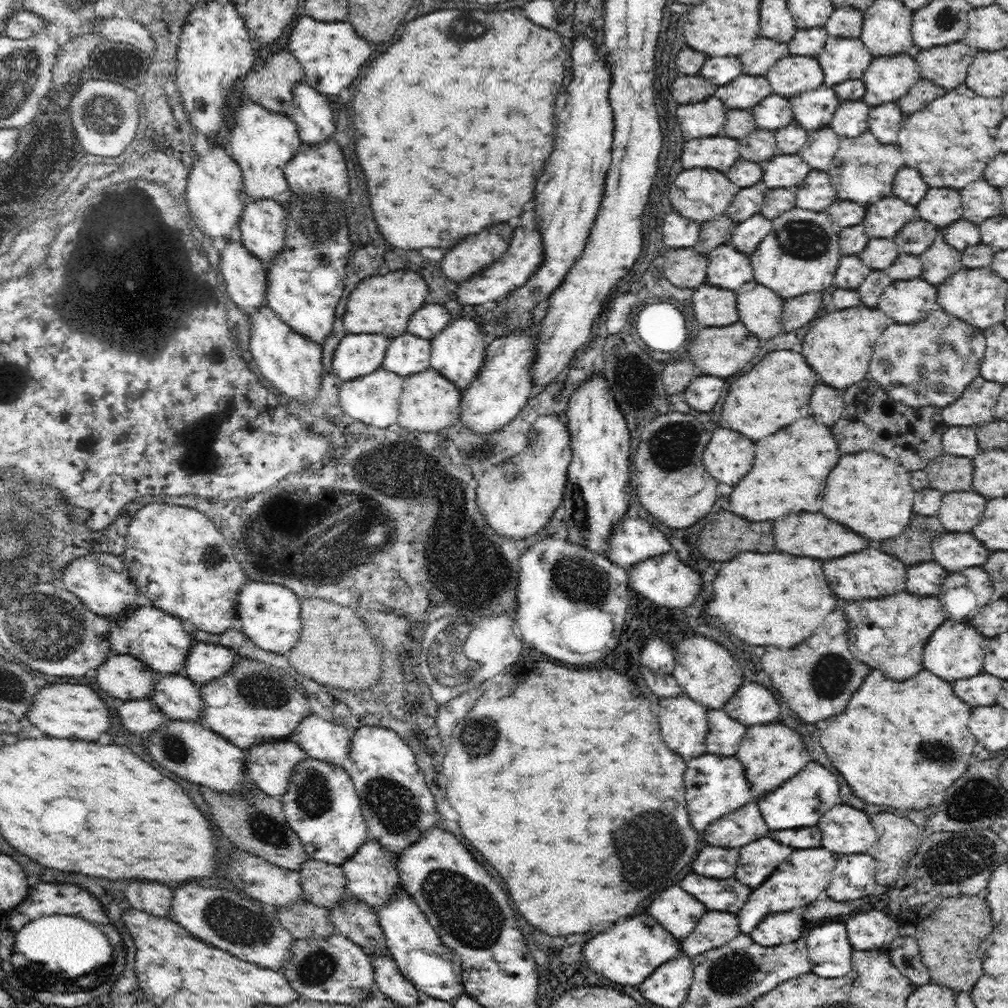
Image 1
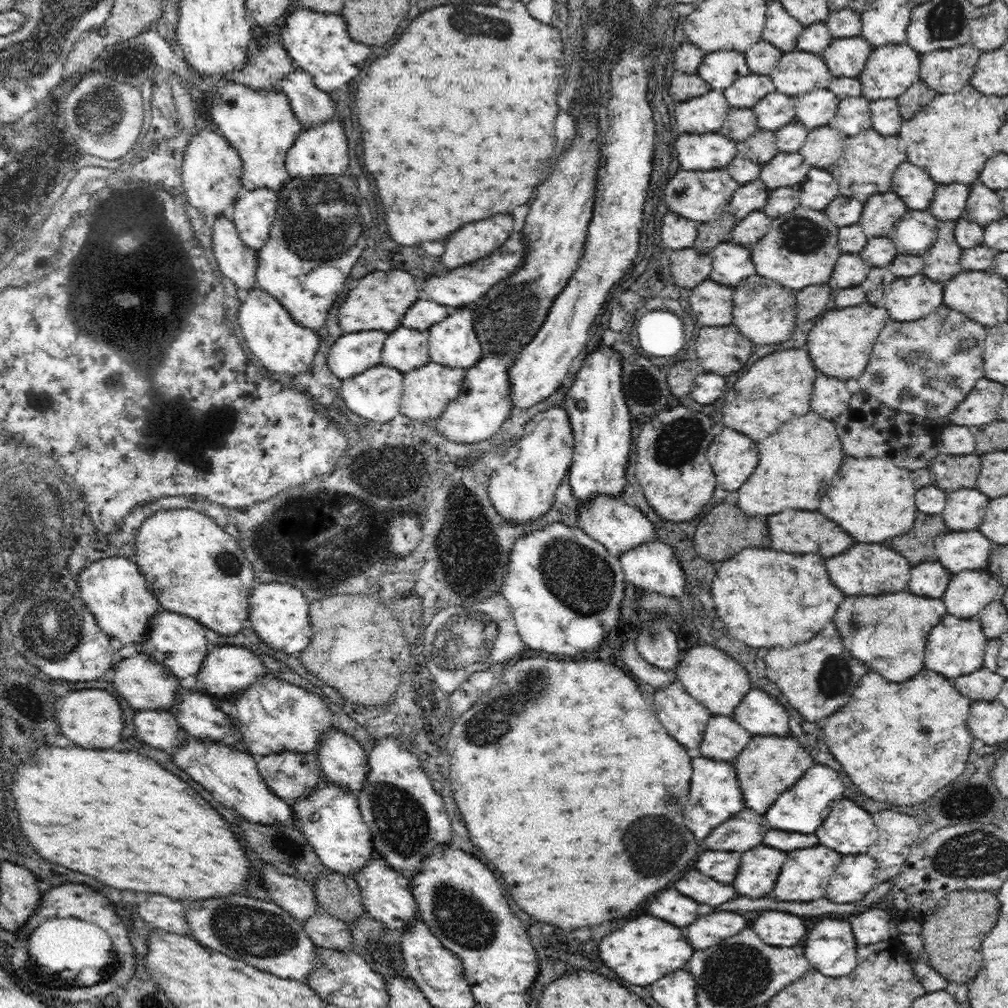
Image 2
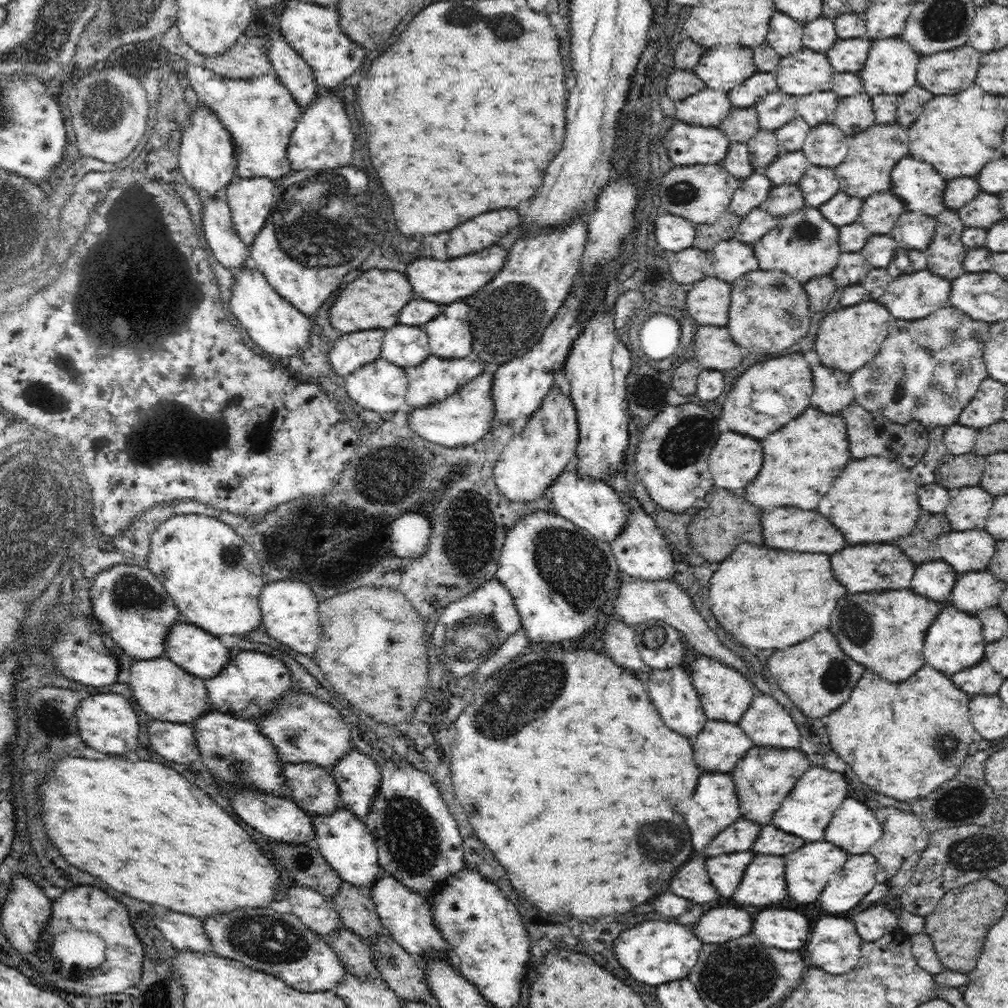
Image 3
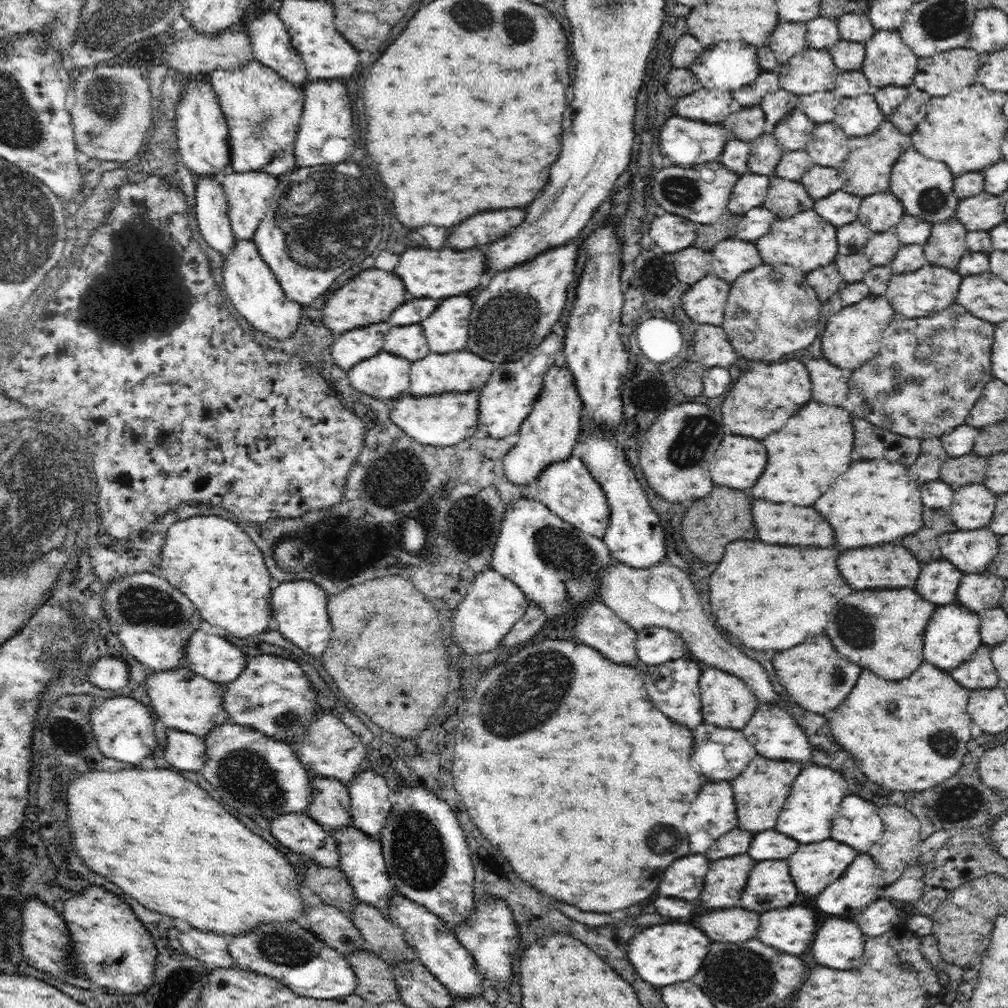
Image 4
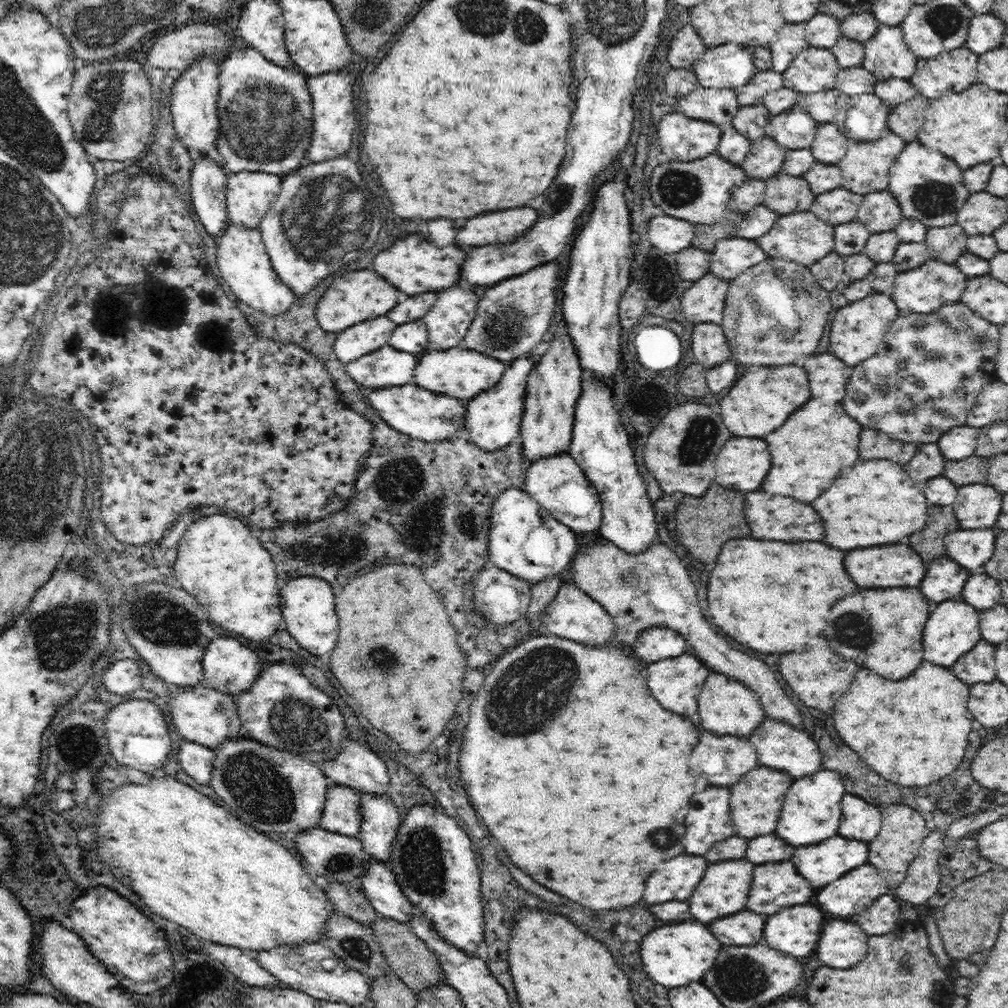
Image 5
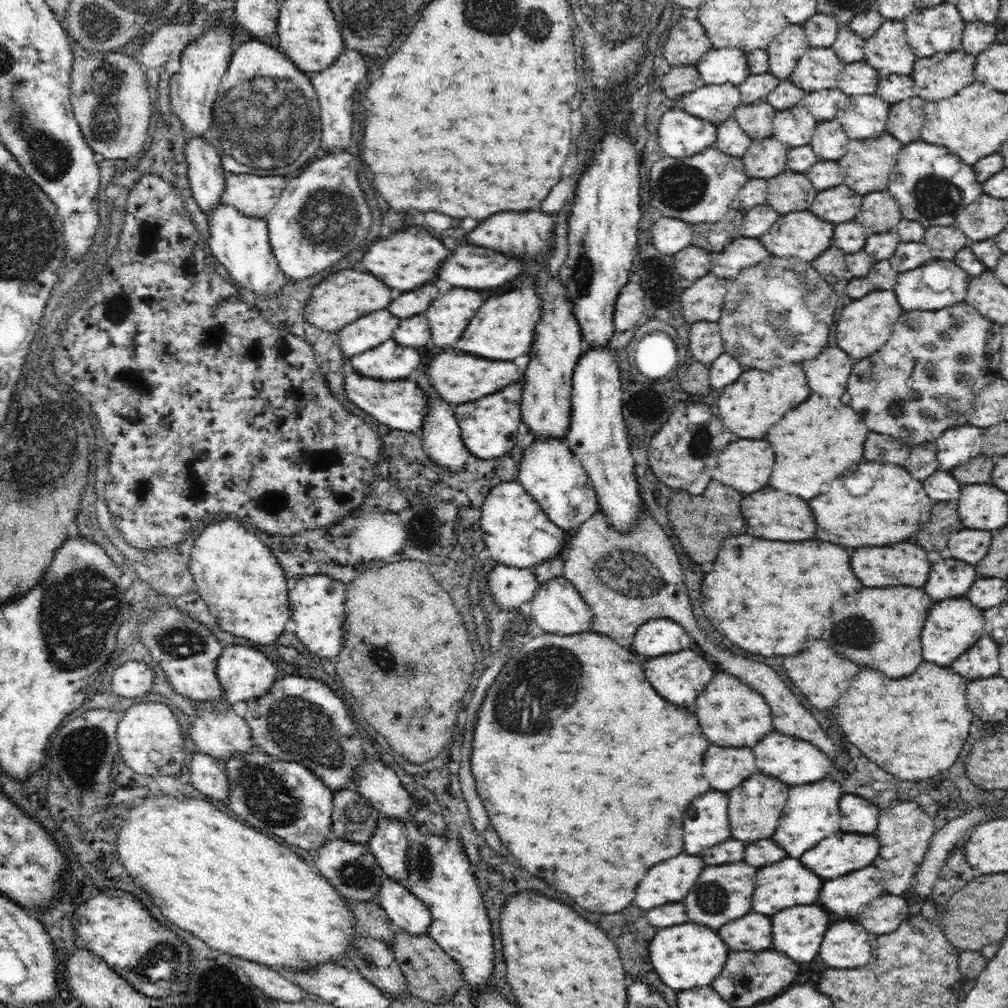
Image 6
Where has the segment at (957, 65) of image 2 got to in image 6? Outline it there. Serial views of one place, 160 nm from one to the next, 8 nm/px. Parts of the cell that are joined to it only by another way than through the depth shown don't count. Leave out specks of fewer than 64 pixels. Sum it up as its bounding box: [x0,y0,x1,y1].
[911,49,976,101]

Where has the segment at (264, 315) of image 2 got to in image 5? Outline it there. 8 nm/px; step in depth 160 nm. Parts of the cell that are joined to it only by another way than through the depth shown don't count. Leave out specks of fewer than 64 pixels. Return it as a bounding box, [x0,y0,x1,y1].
[215,221,296,316]

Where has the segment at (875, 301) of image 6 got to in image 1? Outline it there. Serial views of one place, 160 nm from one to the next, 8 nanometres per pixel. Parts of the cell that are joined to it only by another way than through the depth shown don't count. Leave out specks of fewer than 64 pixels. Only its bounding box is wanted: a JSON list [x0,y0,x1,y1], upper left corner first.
[802,306,890,390]

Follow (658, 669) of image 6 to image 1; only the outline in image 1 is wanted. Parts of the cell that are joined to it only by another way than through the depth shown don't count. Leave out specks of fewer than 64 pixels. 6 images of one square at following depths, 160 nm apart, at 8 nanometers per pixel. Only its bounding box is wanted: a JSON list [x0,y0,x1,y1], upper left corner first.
[659,694,708,760]

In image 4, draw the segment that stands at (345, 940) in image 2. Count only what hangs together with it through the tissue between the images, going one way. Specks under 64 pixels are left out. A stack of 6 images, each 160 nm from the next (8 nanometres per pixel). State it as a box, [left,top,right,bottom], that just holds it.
[348,949,402,1007]

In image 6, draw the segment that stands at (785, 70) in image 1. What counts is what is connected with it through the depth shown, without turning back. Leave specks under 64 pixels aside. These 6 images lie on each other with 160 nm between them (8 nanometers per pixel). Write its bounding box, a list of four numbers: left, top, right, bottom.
[790,46,845,94]

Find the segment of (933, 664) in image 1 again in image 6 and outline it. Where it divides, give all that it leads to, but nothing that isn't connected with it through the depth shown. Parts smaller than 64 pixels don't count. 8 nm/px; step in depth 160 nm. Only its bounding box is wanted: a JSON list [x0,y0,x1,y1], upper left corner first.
[922,598,984,666]

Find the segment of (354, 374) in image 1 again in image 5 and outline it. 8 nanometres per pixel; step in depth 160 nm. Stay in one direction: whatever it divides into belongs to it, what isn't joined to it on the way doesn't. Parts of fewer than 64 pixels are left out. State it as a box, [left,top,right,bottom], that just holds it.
[333,316,396,362]

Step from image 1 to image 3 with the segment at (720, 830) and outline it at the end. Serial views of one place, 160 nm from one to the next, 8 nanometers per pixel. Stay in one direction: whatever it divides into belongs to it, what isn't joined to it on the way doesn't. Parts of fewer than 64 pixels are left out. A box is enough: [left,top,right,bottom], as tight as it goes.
[704,816,760,856]

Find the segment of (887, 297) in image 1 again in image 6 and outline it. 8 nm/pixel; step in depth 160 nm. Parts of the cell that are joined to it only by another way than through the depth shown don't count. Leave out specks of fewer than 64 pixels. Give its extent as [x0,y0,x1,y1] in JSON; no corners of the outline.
[894,259,971,311]

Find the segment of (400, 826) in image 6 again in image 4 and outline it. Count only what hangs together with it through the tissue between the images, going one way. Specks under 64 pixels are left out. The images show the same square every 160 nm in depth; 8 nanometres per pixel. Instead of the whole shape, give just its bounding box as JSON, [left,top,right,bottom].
[347,770,392,837]

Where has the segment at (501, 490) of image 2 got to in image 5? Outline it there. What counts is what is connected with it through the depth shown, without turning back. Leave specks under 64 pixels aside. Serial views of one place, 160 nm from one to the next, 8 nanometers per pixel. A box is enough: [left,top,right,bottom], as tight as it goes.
[520,334,584,463]

